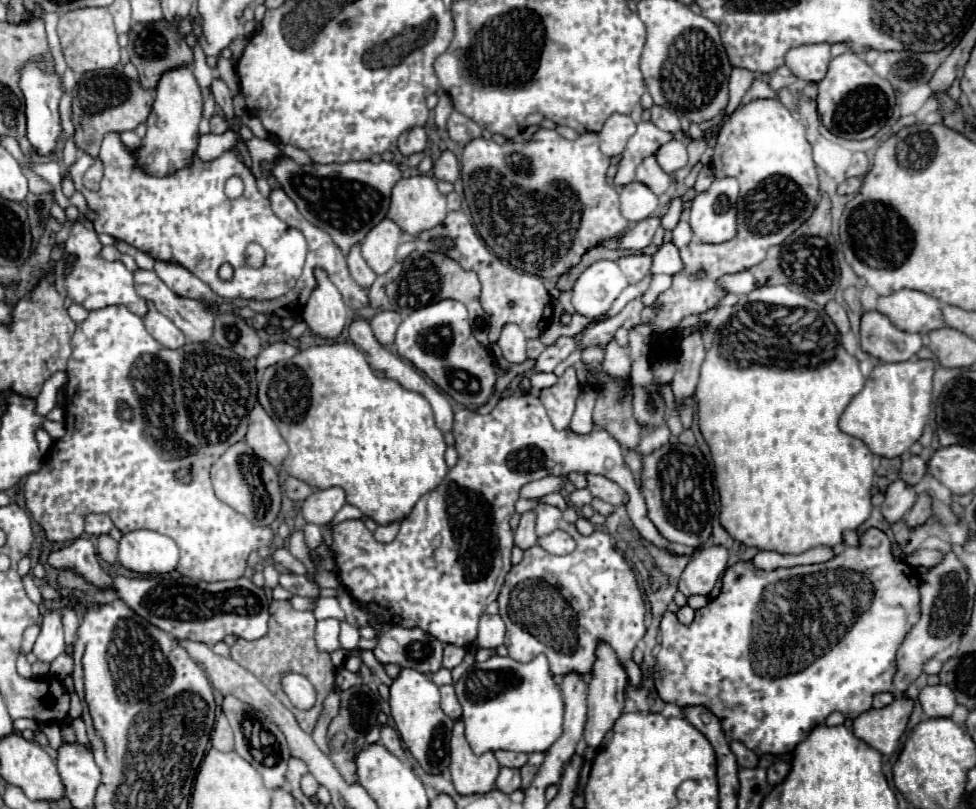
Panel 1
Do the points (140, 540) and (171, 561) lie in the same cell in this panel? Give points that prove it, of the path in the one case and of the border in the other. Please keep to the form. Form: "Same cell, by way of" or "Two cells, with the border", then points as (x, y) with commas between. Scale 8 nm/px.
Same cell, by way of (156, 553)

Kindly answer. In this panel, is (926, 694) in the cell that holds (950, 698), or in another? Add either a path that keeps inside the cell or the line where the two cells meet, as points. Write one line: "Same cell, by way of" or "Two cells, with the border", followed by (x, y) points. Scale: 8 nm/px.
Same cell, by way of (931, 698)

